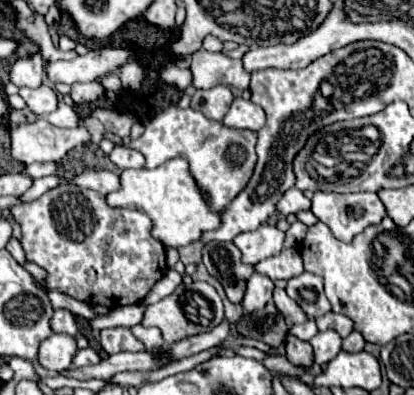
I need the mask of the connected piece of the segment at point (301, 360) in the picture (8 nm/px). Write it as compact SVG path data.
M287 335L285 341L287 341L287 345L285 345L287 359L293 365L297 365L297 367L311 367L313 365L313 347L309 347L309 343L299 341L291 335Z

